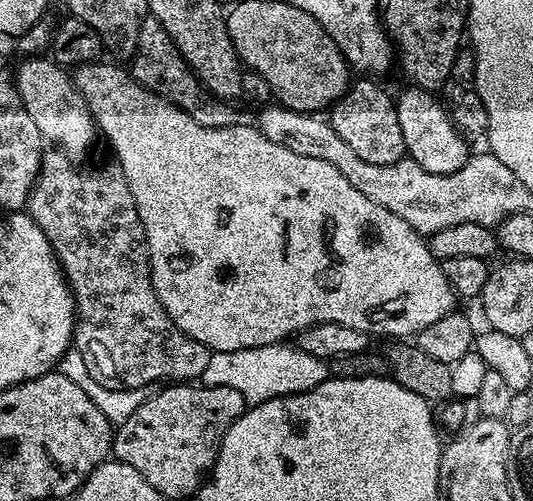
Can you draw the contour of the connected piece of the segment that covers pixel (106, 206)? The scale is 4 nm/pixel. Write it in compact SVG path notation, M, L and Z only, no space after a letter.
M52 148L45 149L36 183L28 193L26 203L27 214L38 224L38 228L42 228L46 240L50 240L76 304L75 353L86 360L90 376L111 390L139 390L148 388L151 382L184 384L199 379L213 351L182 333L158 300L156 289L152 286L144 225L138 216L134 196L130 196L130 184L126 184L122 168L109 164L101 170L79 170L76 166L79 165L66 155Z

